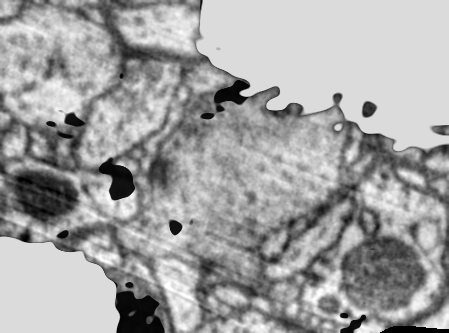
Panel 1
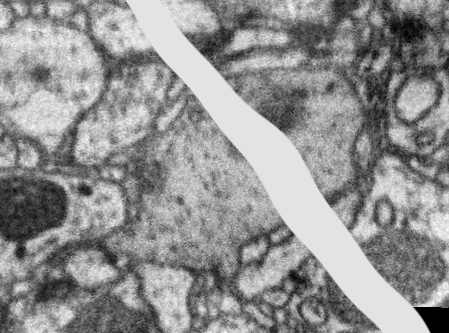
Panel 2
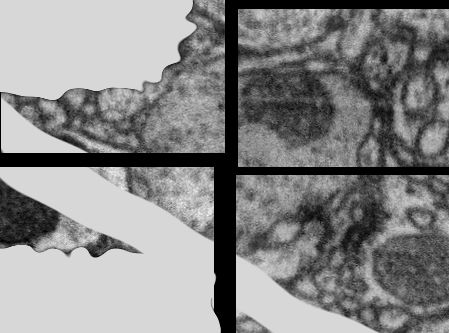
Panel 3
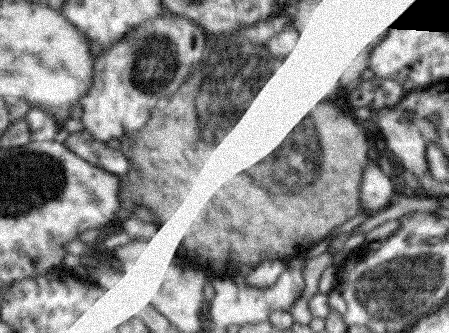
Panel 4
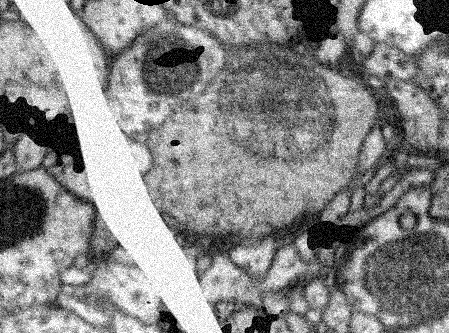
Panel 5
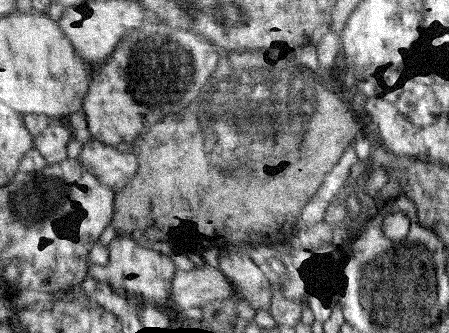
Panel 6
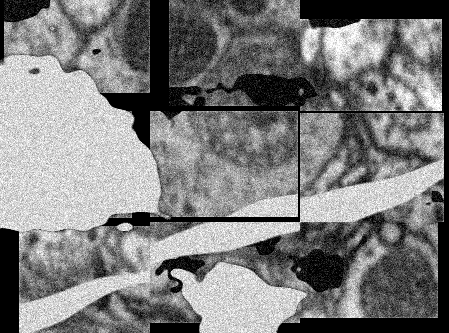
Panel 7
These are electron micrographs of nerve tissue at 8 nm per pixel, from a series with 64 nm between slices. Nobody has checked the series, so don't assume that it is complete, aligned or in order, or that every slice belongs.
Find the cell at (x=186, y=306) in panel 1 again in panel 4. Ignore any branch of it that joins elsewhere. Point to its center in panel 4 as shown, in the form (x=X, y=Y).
(x=177, y=294)

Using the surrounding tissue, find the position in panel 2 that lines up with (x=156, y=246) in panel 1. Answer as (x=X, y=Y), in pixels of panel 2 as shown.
(x=150, y=252)

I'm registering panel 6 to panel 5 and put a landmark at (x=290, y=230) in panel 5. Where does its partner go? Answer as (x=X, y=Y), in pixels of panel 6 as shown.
(x=266, y=240)

